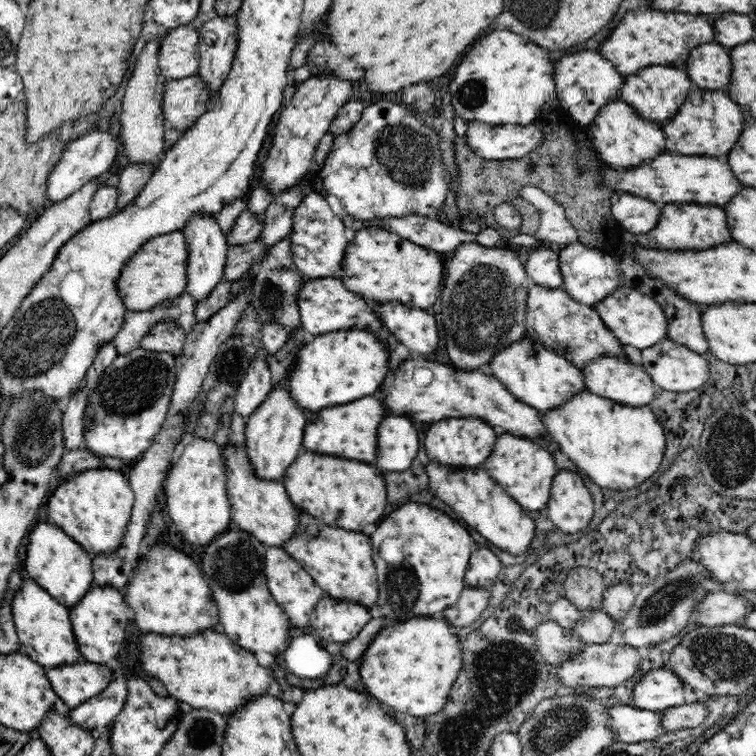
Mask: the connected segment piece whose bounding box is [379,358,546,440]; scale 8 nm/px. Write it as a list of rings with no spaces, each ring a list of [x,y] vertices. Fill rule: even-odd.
[[[405,359],[394,369],[392,383],[387,384],[383,389],[379,389],[380,394],[384,394],[384,404],[390,412],[408,416],[410,419],[422,422],[435,423],[446,418],[479,418],[486,421],[490,426],[500,426],[506,433],[522,438],[542,438],[546,434],[546,425],[542,423],[541,412],[532,408],[529,404],[518,400],[512,393],[506,390],[504,383],[496,377],[486,376],[482,372],[456,372],[452,367],[448,368],[438,362],[426,362],[426,360]]]

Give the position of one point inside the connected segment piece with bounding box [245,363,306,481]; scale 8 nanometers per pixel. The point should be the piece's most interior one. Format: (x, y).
(273, 435)

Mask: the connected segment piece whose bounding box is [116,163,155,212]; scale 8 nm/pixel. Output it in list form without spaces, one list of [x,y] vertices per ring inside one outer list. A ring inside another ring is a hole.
[[[150,163],[129,164],[124,167],[118,176],[118,184],[116,184],[118,189],[118,202],[116,202],[118,208],[116,212],[128,207],[128,204],[138,196],[138,193],[150,180],[154,171],[154,167]]]

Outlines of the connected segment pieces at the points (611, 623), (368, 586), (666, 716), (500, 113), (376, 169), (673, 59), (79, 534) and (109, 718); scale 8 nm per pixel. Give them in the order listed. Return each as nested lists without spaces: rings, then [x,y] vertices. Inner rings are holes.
[[[587,609],[572,630],[584,643],[604,644],[612,641],[615,624],[616,621],[602,609]]]
[[[298,514],[298,528],[281,548],[302,564],[327,596],[351,600],[366,607],[376,604],[378,583],[370,536],[328,526],[319,518],[312,518],[308,514]]]
[[[696,701],[694,704],[685,703],[683,706],[674,706],[660,712],[660,715],[665,732],[674,732],[700,726],[706,720],[708,710],[701,701]]]
[[[496,30],[482,36],[462,58],[460,66],[454,66],[452,74],[450,104],[455,116],[469,122],[478,121],[490,126],[508,123],[527,125],[548,106],[558,104],[554,64],[548,60],[546,52],[530,40],[508,30]]]
[[[380,102],[366,108],[360,120],[344,134],[335,137],[332,150],[320,166],[324,192],[334,194],[346,213],[360,221],[376,218],[418,216],[443,220],[444,202],[448,198],[448,179],[440,155],[438,135],[432,126],[422,122],[416,114],[394,102]]]
[[[632,10],[614,28],[610,38],[602,44],[600,54],[608,58],[622,76],[630,76],[641,68],[652,65],[678,68],[686,71],[688,54],[700,44],[714,43],[714,15]]]
[[[100,467],[82,471],[53,486],[46,500],[48,520],[93,556],[112,554],[116,548],[120,548],[126,534],[134,498],[125,469],[116,471],[114,467]]]
[[[121,674],[108,683],[108,687],[103,692],[70,710],[68,719],[72,725],[78,725],[90,732],[96,728],[108,727],[121,714],[127,696],[126,679]]]

